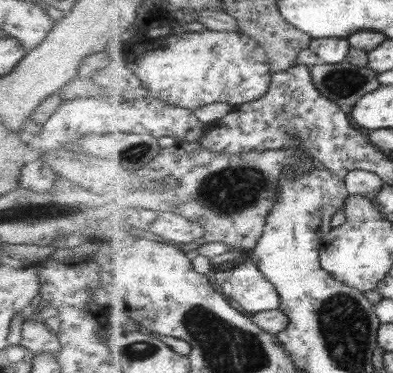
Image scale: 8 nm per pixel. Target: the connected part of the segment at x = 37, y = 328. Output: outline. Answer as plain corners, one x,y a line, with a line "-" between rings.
33,320
24,321
20,329
19,345
25,347
32,355
49,353
53,357
59,353
56,334
53,334
43,322

